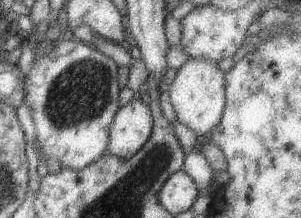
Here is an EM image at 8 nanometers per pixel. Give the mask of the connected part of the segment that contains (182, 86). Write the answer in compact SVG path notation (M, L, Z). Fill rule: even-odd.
M187 58L169 84L168 94L176 119L193 134L205 135L221 117L224 106L224 73L217 63L203 58Z

